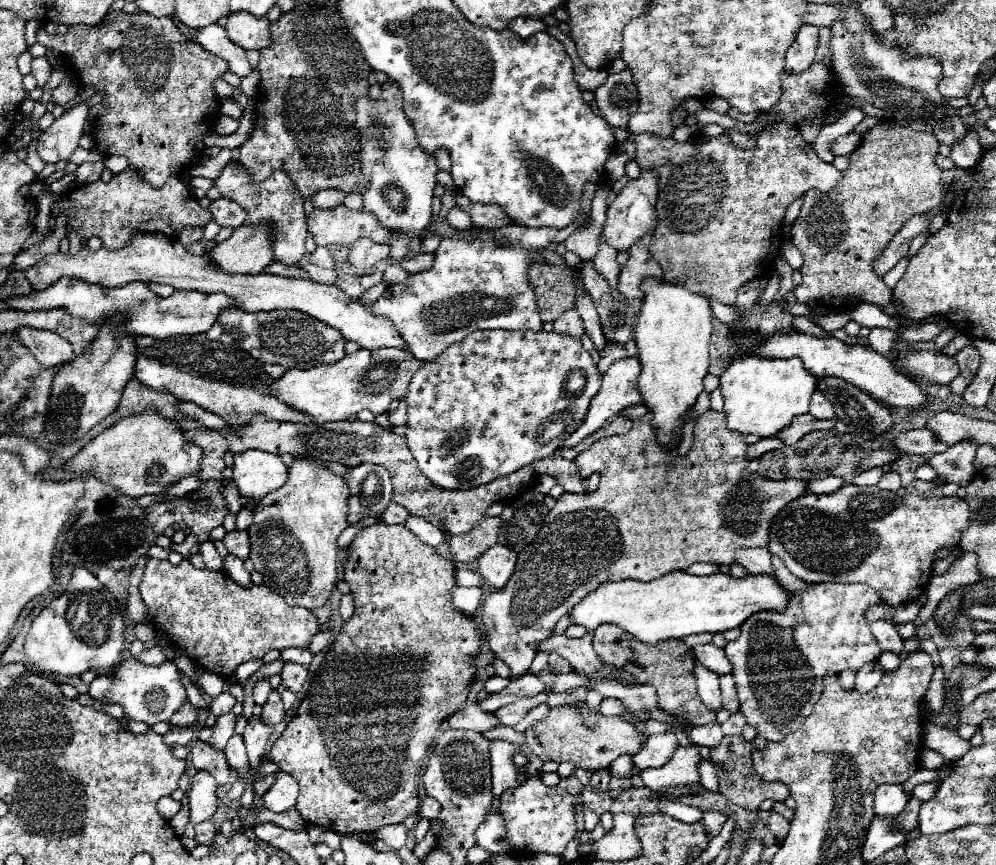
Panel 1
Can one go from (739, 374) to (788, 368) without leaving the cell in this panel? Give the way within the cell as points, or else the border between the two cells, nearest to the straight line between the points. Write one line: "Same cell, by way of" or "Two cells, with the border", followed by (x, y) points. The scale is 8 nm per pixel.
Same cell, by way of (765, 378)

